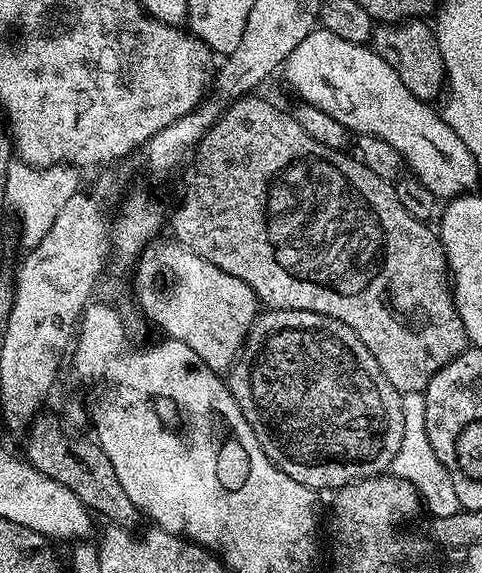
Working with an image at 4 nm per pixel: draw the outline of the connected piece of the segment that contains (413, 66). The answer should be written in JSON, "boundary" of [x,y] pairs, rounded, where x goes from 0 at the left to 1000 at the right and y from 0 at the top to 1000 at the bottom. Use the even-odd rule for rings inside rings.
{"boundary":[[[830,35],[780,44],[770,54],[766,79],[790,98],[790,105],[799,105],[799,112],[807,112],[807,119],[815,119],[815,126],[824,126],[824,133],[832,133],[832,147],[840,147],[857,168],[902,175],[902,169],[913,169],[911,155],[921,155],[927,127],[900,51],[882,40],[878,35]]]}

